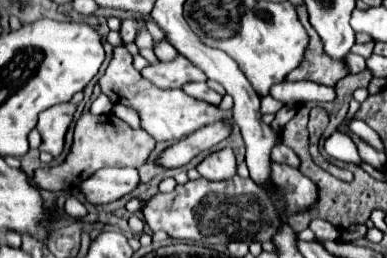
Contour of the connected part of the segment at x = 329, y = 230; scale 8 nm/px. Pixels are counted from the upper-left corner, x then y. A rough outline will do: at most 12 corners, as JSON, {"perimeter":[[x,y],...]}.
{"perimeter":[[313,220],[309,228],[317,240],[335,240],[337,228],[327,220]]}

